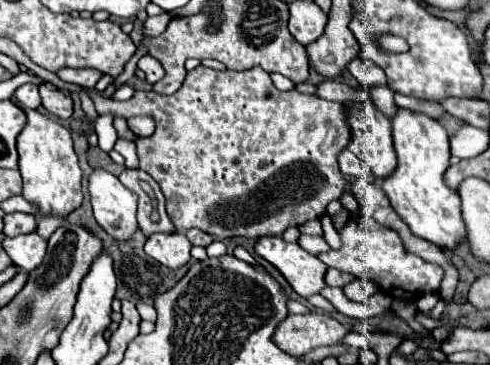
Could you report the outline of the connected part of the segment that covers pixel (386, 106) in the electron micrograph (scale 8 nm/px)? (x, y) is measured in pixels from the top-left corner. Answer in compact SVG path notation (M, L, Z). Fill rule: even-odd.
M374 87L372 89L372 103L378 107L386 117L396 115L396 103L394 103L394 93L388 87Z

